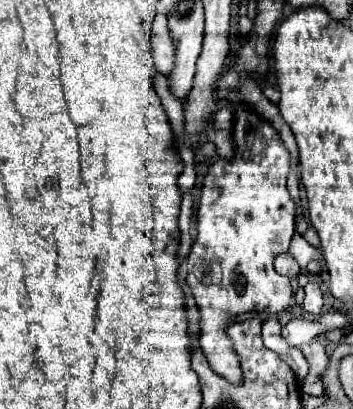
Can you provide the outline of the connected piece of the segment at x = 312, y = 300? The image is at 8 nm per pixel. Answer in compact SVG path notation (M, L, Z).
M307 283L305 285L305 301L303 301L303 309L309 313L319 313L323 307L323 291L319 287L319 283Z

